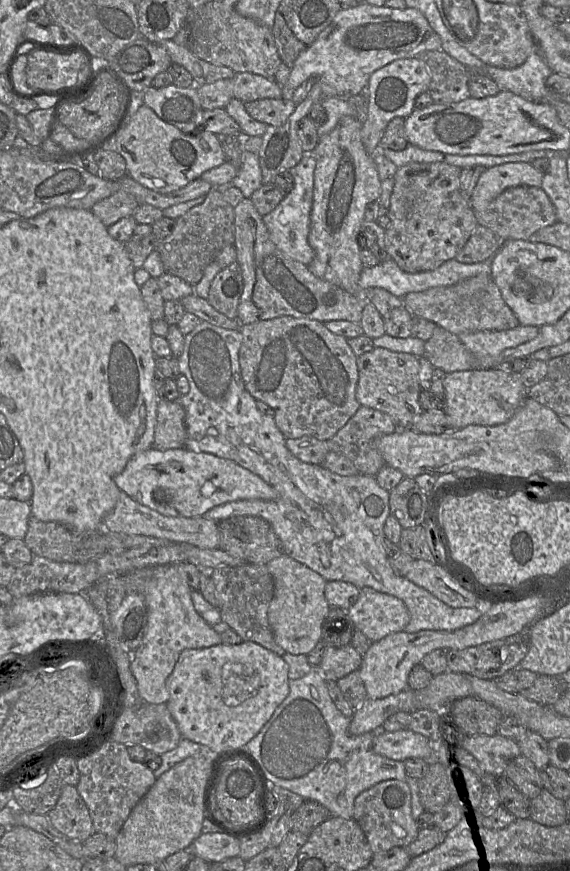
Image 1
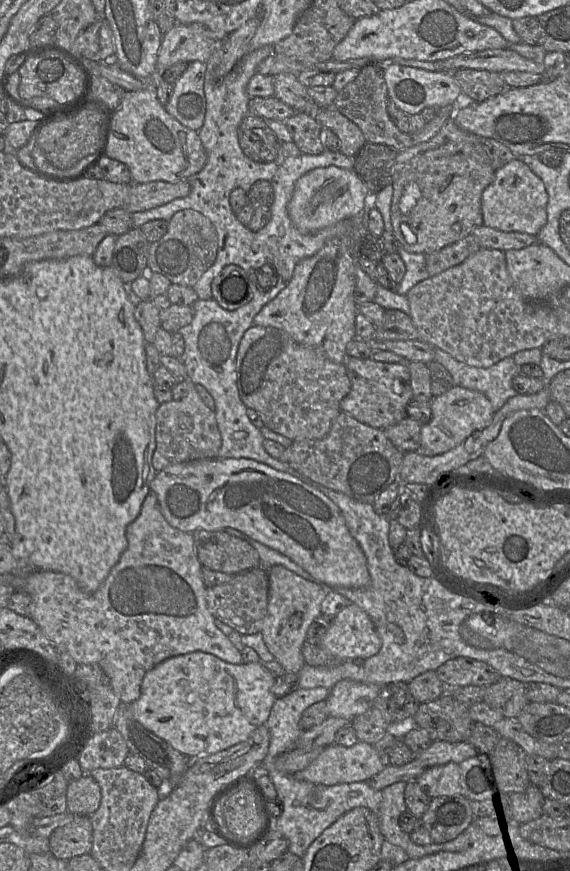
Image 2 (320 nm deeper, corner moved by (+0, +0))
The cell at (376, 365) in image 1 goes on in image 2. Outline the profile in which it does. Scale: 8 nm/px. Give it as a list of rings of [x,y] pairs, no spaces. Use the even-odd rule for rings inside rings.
[[[347,357],[344,362],[347,375],[351,381],[350,392],[340,401],[340,409],[352,415],[358,421],[373,428],[386,429],[395,425],[407,416],[407,405],[413,399],[413,390],[410,384],[410,370],[408,362],[386,363],[371,358]]]

